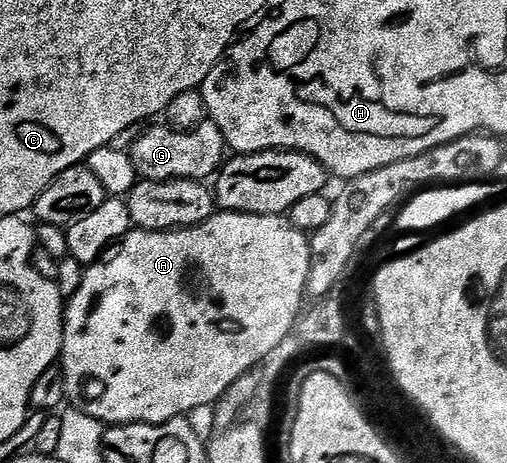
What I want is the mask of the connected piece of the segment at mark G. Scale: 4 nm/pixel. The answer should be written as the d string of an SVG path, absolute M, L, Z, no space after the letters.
M211 119L194 128L182 129L174 126L151 128L143 132L129 148L133 166L140 180L202 180L210 181L223 167L229 149L221 130Z

